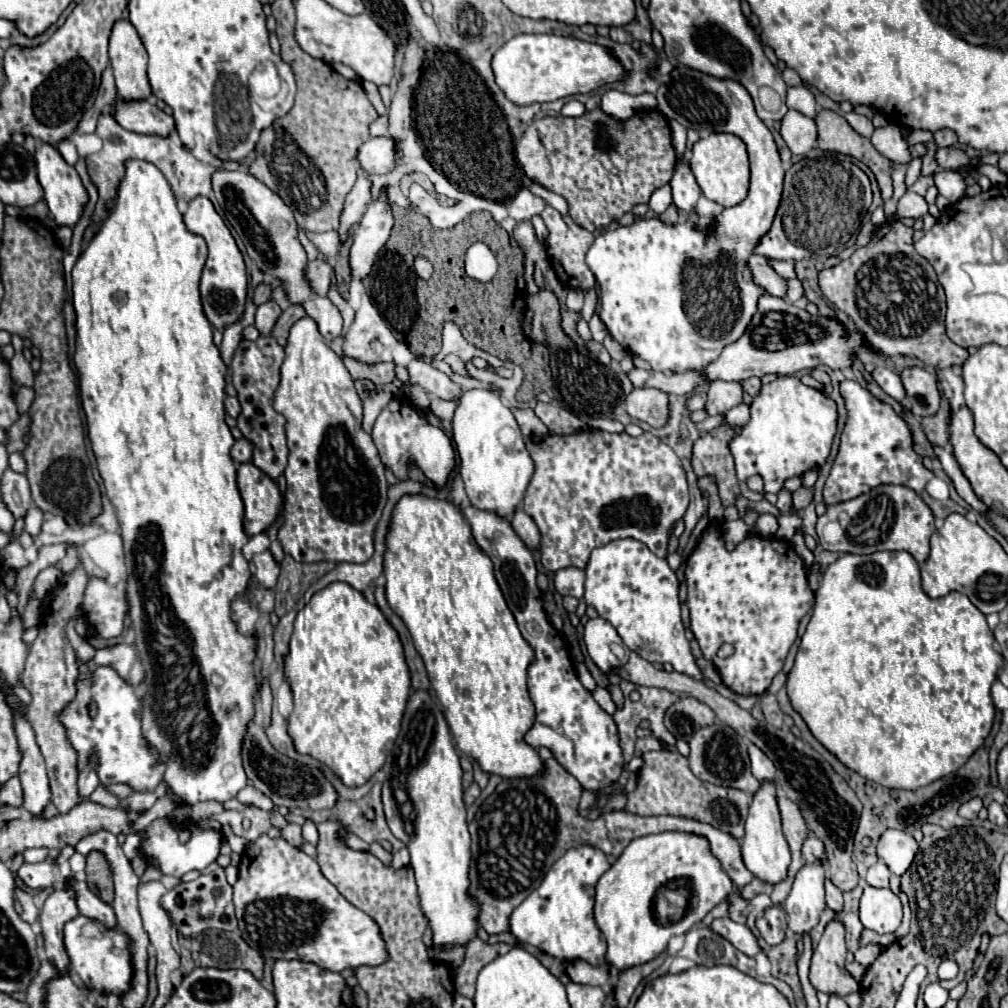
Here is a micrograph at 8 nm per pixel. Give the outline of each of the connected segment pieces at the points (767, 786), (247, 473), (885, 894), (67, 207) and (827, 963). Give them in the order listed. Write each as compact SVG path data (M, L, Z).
M761 782L761 788L753 794L753 802L749 806L749 816L745 822L745 836L743 836L743 862L745 866L767 884L777 884L787 876L787 868L791 862L791 852L787 840L781 830L781 816L777 806L777 786L773 782Z
M245 462L237 468L237 484L245 504L243 526L247 536L265 532L283 510L283 496L277 482L253 462Z
M865 886L861 896L861 922L865 928L875 930L877 934L889 934L899 928L901 918L901 900L891 888Z
M39 144L39 148L35 150L35 160L37 160L37 176L45 190L45 202L49 206L51 216L55 218L55 222L59 226L75 226L83 214L85 204L89 202L89 194L87 194L77 170L73 166L69 166L63 160L63 156L49 144Z
M831 920L813 952L809 980L815 990L847 996L859 990L859 984L845 970L845 926L841 920Z

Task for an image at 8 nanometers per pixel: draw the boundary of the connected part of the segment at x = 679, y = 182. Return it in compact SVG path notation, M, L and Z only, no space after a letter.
M681 158L675 166L675 174L669 182L671 186L671 192L673 192L673 202L679 210L683 212L693 212L695 206L697 206L697 200L701 196L701 188L699 184L695 182L695 176L687 164L685 158Z

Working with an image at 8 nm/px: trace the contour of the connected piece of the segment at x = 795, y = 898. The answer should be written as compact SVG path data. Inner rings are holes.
M821 862L805 864L795 876L793 888L785 900L789 930L797 936L811 932L825 910L825 874Z

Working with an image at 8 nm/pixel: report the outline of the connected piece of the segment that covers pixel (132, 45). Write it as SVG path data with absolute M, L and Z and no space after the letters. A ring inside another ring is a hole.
M117 20L109 38L109 62L115 74L117 94L125 102L133 100L147 100L151 96L151 86L147 80L147 52L137 36L137 30L131 26L129 20Z

